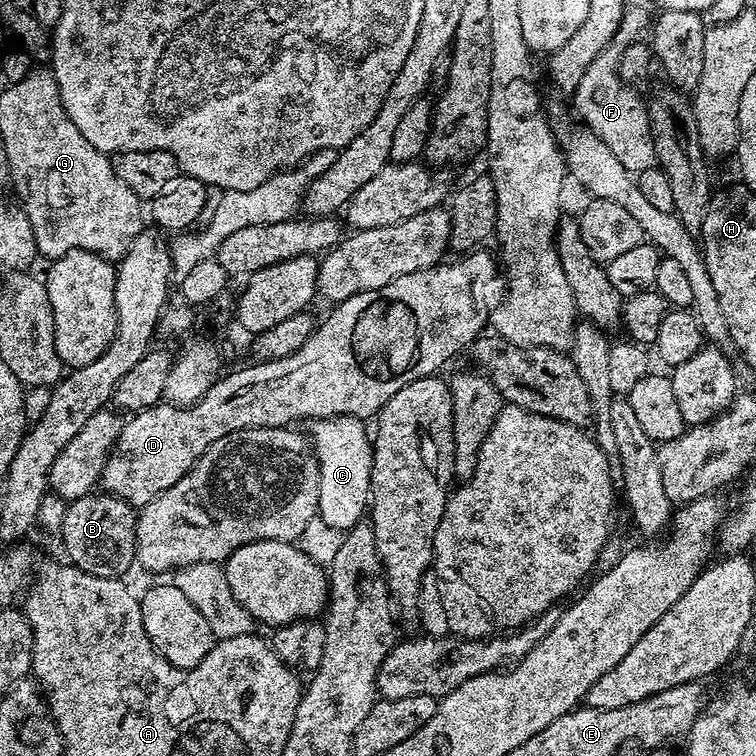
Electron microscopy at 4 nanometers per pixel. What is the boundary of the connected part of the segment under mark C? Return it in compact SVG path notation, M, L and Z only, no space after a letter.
M333 416L309 423L309 437L319 460L319 510L318 518L328 526L348 531L361 523L371 495L373 443L364 426L365 421L356 416Z

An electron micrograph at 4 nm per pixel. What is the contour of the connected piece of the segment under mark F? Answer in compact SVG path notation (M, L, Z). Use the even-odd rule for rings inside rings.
M628 6L616 36L598 54L594 62L591 62L574 91L576 112L581 116L577 117L584 127L600 138L610 148L614 158L618 158L618 162L622 162L622 166L626 166L626 170L633 174L657 167L656 151L652 141L652 123L648 121L647 103L637 89L631 84L625 84L624 79L620 77L620 57L623 56L624 49L637 43L643 37L640 35L643 32L645 35L649 28L650 16L648 20L642 9Z

